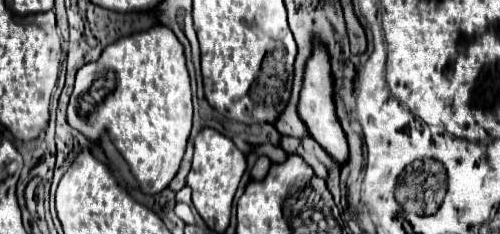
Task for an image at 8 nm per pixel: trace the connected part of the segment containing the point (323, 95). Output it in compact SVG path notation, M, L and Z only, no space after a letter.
M319 38L313 42L313 52L305 64L305 78L303 78L303 88L299 94L297 102L297 114L303 120L309 136L339 164L347 164L349 160L349 142L347 134L339 122L337 110L335 110L335 80L333 80L333 70L331 70L331 56L325 46L325 42L319 42Z

